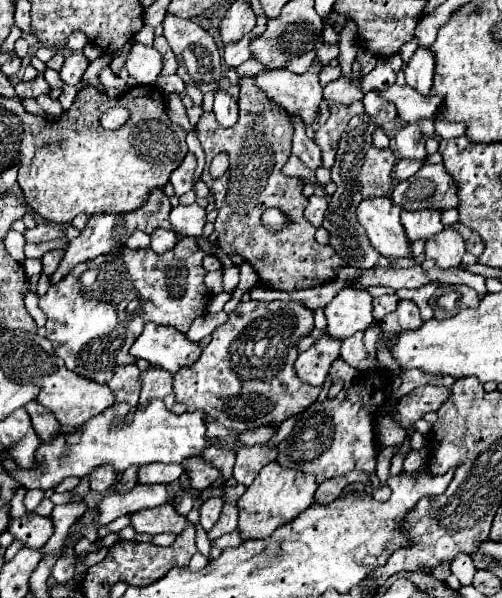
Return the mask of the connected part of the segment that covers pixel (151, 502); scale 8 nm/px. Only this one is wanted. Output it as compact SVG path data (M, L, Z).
M136 485L128 493L106 495L98 505L100 515L86 531L82 531L82 535L86 535L90 541L96 541L98 539L98 535L96 535L98 525L106 525L120 515L136 513L142 509L152 509L152 507L164 505L168 501L170 501L168 485Z

